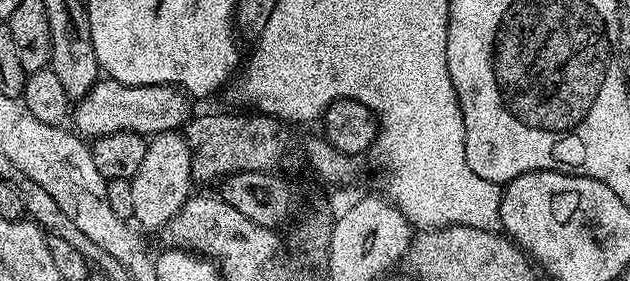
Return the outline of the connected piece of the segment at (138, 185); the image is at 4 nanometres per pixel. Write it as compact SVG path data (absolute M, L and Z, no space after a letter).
M179 131L160 132L151 137L138 174L131 179L135 223L141 229L155 232L162 229L191 197L193 182L192 152L185 137Z

